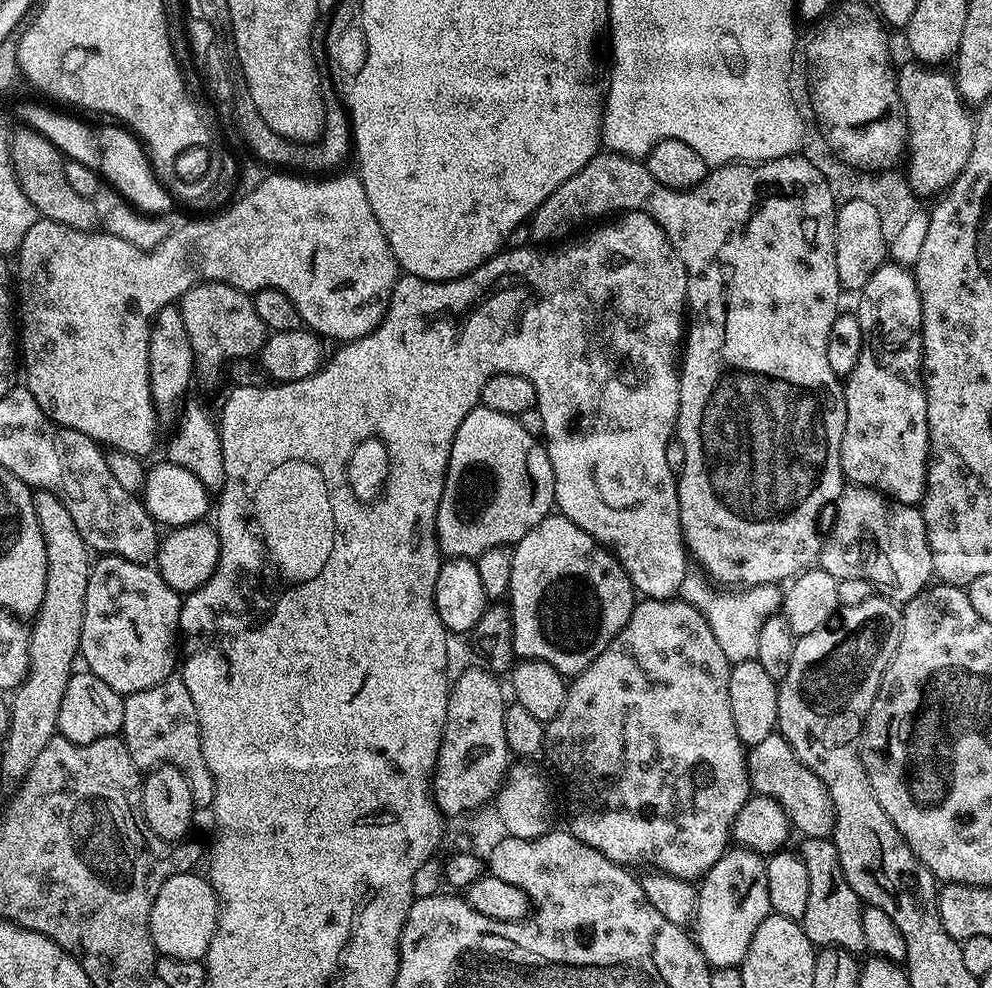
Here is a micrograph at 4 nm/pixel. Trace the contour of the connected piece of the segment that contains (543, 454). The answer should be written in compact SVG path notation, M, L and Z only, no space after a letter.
M477 406L466 414L448 459L448 473L444 475L444 493L436 515L436 541L445 557L467 556L475 558L491 548L514 546L538 522L553 511L554 470L550 466L548 449L537 437L526 434L519 419L507 416L483 406Z

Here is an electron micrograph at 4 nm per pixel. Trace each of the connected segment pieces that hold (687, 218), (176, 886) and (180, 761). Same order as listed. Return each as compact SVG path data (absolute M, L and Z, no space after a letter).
M604 150L593 160L586 162L586 166L578 170L574 178L562 182L562 186L558 186L558 190L554 190L554 194L550 194L550 198L546 198L546 202L542 202L542 206L538 206L530 217L530 236L533 241L560 240L587 220L599 221L613 214L644 212L654 218L654 222L658 222L658 226L672 243L672 249L678 254L678 258L682 258L682 266L688 279L688 299L686 339L682 344L682 363L678 368L680 409L676 419L676 432L684 451L684 465L678 469L676 493L680 507L680 525L684 527L684 543L694 555L695 563L697 560L702 564L705 568L703 571L720 586L779 585L780 580L791 581L797 574L815 565L822 543L821 533L816 533L816 519L828 503L829 507L839 500L840 493L846 487L844 471L840 465L840 447L846 426L844 384L841 377L836 376L834 370L830 370L830 361L826 359L826 338L830 338L830 326L834 324L834 318L838 314L839 296L842 291L834 250L837 207L837 197L832 195L832 188L826 178L820 173L818 166L813 166L802 154L763 162L721 164L713 167L707 178L698 182L698 186L681 190L662 186L662 182L658 182L658 178L650 174L647 163L630 156L622 156L618 152Z
M187 870L175 872L169 880L162 882L162 890L158 890L158 898L154 898L154 906L150 910L148 925L152 945L161 956L203 961L216 933L217 915L216 891L207 878L195 876Z
M173 674L158 686L150 686L150 690L138 690L124 697L122 739L137 768L155 770L162 764L172 765L187 778L193 805L197 809L211 809L216 796L216 780L202 754L198 714L194 698L190 698L190 690L186 690L183 675Z

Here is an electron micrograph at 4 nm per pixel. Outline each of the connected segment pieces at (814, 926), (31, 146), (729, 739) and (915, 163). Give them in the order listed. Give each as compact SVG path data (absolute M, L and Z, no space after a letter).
M809 836L799 842L798 855L806 866L806 878L810 878L810 894L806 897L806 914L802 921L806 938L820 948L841 947L853 954L859 953L859 948L865 947L862 934L864 908L858 894L850 890L850 882L846 882L835 843L823 836Z
M20 126L17 132L11 133L10 147L12 169L22 194L30 198L30 202L43 219L53 220L67 228L92 230L97 227L97 205L93 201L78 198L78 194L74 194L74 189L70 187L70 182L66 182L66 160L60 149L55 148L41 132L36 132L30 126Z
M647 598L641 599L635 610L630 614L630 622L626 622L626 626L622 626L622 630L612 639L610 646L606 646L606 650L602 650L602 654L598 654L598 658L594 658L594 662L590 662L590 666L586 666L584 671L586 674L586 692L582 692L582 684L576 688L576 694L566 710L564 722L566 730L570 734L570 738L574 738L574 748L576 748L576 758L580 758L576 774L580 772L580 780L576 782L575 791L581 796L576 796L568 804L568 824L566 824L567 831L572 835L577 836L582 842L586 842L586 846L590 846L594 850L598 850L602 854L606 854L606 858L610 858L614 863L621 866L633 866L632 864L645 864L648 870L655 870L657 873L665 876L676 876L679 880L691 880L693 882L699 881L709 872L714 866L714 862L718 862L718 858L722 858L724 853L729 851L730 841L732 840L732 827L738 818L738 812L742 810L742 806L747 802L750 795L750 779L748 777L748 758L746 755L746 745L738 738L738 730L734 730L734 714L730 714L730 670L732 665L729 664L726 654L722 654L722 646L718 646L718 638L714 638L714 630L710 630L708 619L703 616L698 608L693 604L687 604L685 600L673 598L670 600L650 600Z
M919 62L899 65L896 74L896 85L900 95L900 107L904 110L904 123L908 126L908 138L906 141L906 161L908 160L908 172L906 179L913 197L936 196L952 187L958 178L962 166L966 166L966 158L970 158L972 149L972 133L974 131L973 117L968 117L969 109L961 100L956 81L944 70L933 70Z

